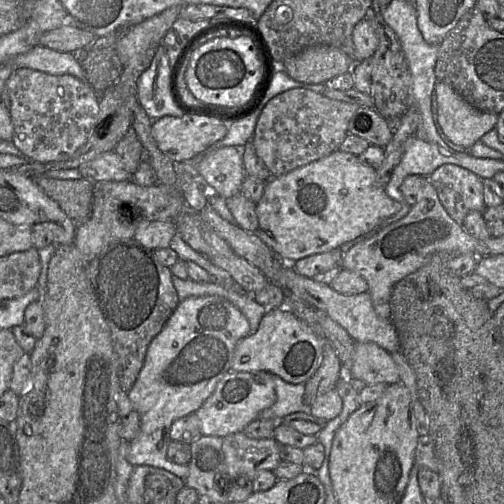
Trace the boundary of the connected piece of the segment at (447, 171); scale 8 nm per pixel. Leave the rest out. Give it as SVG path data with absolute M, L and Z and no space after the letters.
M445 164L428 179L446 212L458 224L462 224L469 212L482 213L485 210L483 179L473 172L454 164Z

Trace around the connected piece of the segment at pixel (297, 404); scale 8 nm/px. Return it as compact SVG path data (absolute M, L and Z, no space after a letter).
M273 374L271 377L274 382L276 401L271 407L261 411L258 419L281 421L286 415L299 411L308 412L308 406L303 401L305 383L288 383Z

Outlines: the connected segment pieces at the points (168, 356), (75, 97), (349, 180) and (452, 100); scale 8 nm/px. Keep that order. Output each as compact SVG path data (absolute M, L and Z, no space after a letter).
M220 296L190 297L179 302L161 332L148 346L140 373L128 391L132 405L140 416L140 431L128 444L126 458L133 466L148 465L186 478L188 464L168 460L172 423L195 413L212 394L216 384L231 371L236 345L250 334L245 315Z
M16 68L6 81L13 124L13 144L25 158L38 163L69 159L88 140L99 116L99 96L91 86L72 75L53 75L30 68Z
M338 149L317 161L299 167L282 176L272 177L269 181L267 181L263 196L260 199L260 201L256 204L256 213L259 222L256 234L283 262L293 264L300 259L312 255L322 254L322 253L330 252L332 250L339 250L339 248L342 245L371 231L376 226L378 226L383 220L392 216L397 211L398 211L398 205L386 195L384 191L384 187L382 187L377 181L376 170L364 165L359 160L358 156L340 151Z
M437 81L434 93L443 133L465 151L496 127L498 115L474 108L448 84Z

